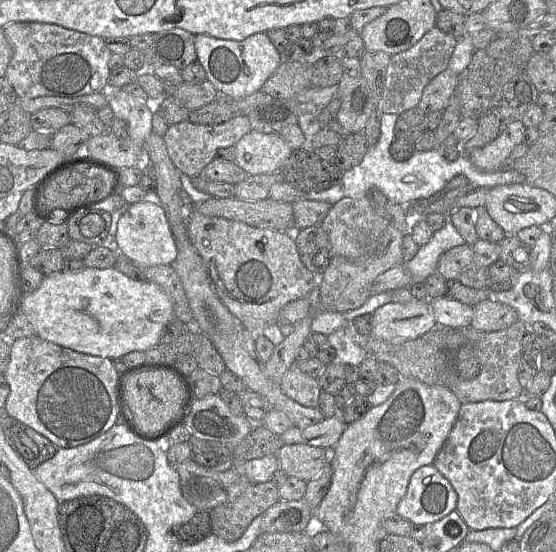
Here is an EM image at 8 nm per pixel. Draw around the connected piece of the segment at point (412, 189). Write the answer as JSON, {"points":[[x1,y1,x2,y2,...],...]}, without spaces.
{"points":[[383,113,381,115,381,132,378,142,369,147,363,161,344,173,341,180,332,188,319,192,307,193,299,200,325,201,331,205,346,197,364,197,372,187,380,189,388,198,389,203,407,206,413,202,427,199,440,192,455,177,464,175,473,189,491,189,498,185,525,183,526,177,515,169,509,171,484,171,476,167,468,155,462,155,454,161,446,160,438,149,416,151,404,163,394,161,389,153,389,144,394,140,394,127,398,115]]}

